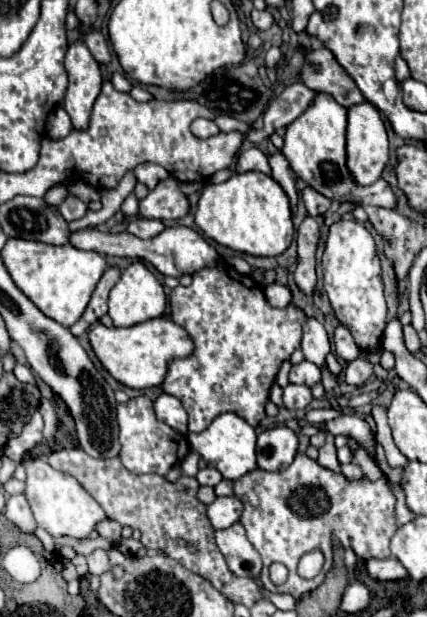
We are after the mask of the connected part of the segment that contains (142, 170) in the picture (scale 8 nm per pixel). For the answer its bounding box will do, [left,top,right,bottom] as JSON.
[134,162,168,190]

